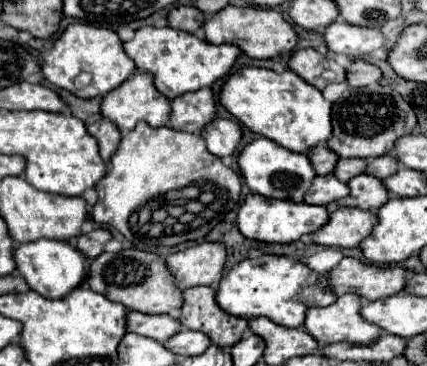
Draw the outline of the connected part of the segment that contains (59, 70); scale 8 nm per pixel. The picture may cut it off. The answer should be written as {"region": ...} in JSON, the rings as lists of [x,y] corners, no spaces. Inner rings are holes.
{"region":[[[70,23],[64,33],[54,39],[52,49],[42,51],[40,69],[46,81],[74,93],[80,99],[102,97],[136,71],[134,61],[124,53],[118,35],[110,29],[94,27],[88,23]]]}

